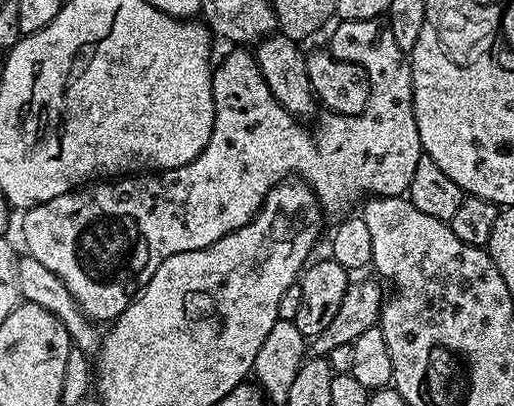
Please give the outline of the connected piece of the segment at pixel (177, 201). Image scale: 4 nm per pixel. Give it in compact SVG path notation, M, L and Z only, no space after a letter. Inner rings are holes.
M380 18L351 19L336 25L331 44L333 58L346 65L362 67L371 81L371 97L363 113L325 113L320 116L321 124L314 131L308 131L302 120L275 101L257 68L256 58L250 52L248 55L245 49L230 50L233 52L213 69L213 128L203 153L199 153L195 161L174 171L97 181L59 197L51 197L51 201L43 205L28 208L21 223L24 250L67 285L85 316L105 325L119 318L123 309L133 303L167 257L206 247L227 237L227 233L235 233L235 229L243 229L243 225L257 216L271 189L294 177L317 194L317 202L326 212L349 207L356 199L361 201L378 195L404 196L411 185L411 177L415 177L415 165L419 165L423 158L413 112L413 68L407 52L399 49L388 22Z

